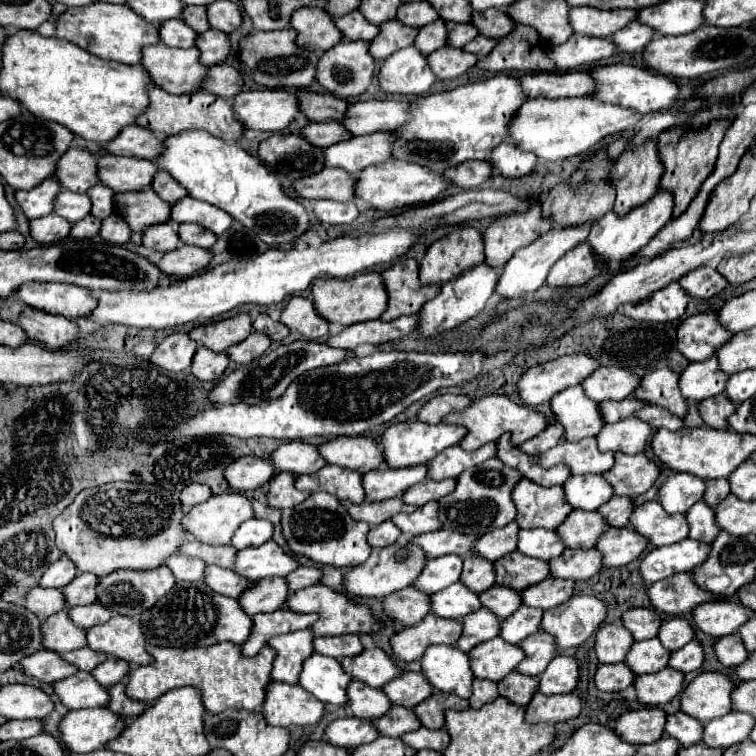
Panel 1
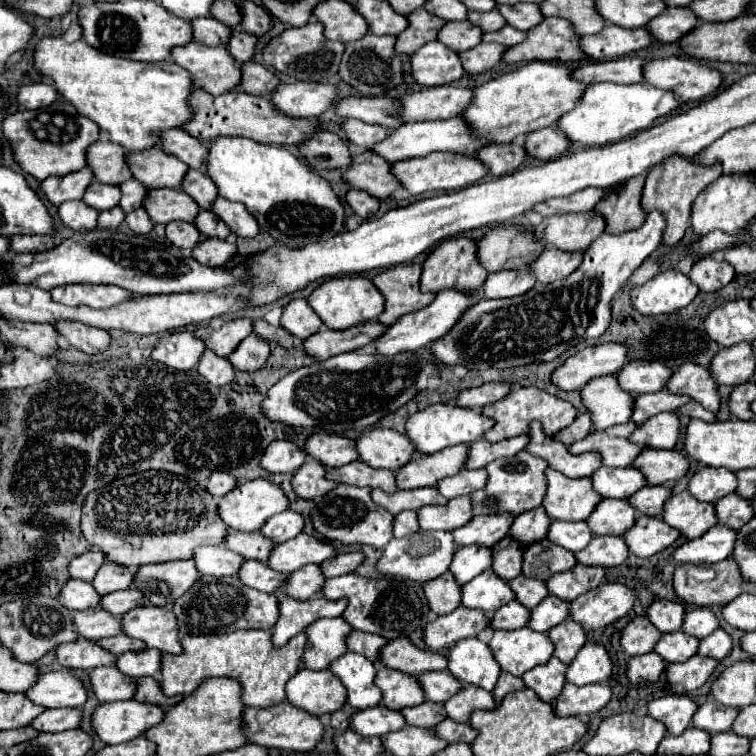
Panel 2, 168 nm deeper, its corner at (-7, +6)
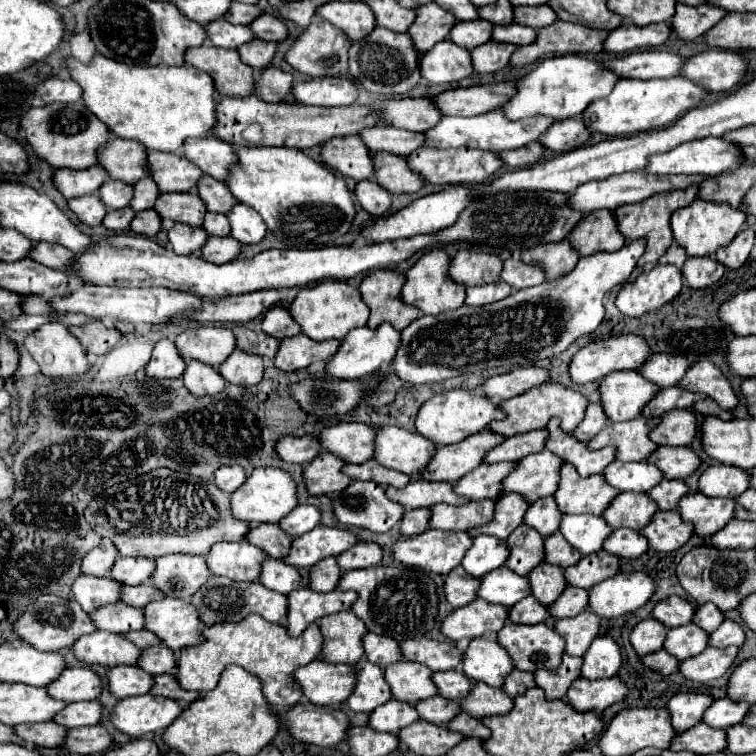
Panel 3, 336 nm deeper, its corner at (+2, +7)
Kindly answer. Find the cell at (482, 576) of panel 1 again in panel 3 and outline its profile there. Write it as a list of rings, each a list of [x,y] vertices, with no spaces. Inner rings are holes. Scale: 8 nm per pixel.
[[[520,525],[508,539],[512,557],[508,567],[520,575],[528,575],[534,567],[544,563],[544,537],[530,525]]]

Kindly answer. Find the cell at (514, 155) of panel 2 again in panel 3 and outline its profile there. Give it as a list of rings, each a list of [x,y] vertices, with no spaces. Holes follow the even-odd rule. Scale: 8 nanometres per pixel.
[[[532,143],[526,147],[514,149],[514,151],[504,151],[504,153],[500,153],[500,157],[510,169],[520,169],[520,167],[530,167],[530,165],[538,163],[540,159],[546,157],[546,153],[548,151],[544,149],[542,143]]]

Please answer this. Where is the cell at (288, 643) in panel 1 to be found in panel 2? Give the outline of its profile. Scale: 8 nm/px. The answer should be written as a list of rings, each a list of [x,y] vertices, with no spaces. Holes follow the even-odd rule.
[[[319,618],[305,628],[307,644],[301,662],[309,670],[325,670],[333,658],[345,654],[345,638],[351,632],[343,618]]]

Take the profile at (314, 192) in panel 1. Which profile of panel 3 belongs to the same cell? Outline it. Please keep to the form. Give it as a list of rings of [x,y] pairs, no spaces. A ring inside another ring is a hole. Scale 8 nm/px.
[[[382,151],[374,153],[372,159],[376,167],[374,181],[384,185],[384,189],[388,189],[390,193],[416,193],[426,185],[424,177],[414,173],[404,157]]]

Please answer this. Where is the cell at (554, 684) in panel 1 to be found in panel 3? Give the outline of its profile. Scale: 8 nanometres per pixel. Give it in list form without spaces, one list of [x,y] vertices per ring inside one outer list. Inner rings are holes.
[[[598,637],[592,641],[588,653],[584,655],[582,677],[586,679],[604,679],[618,673],[622,665],[622,651],[616,641],[610,637]]]

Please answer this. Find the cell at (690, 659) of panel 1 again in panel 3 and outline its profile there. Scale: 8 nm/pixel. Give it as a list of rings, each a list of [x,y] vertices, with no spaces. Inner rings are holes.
[[[726,619],[714,633],[710,633],[710,647],[724,649],[728,645],[742,645],[744,639],[744,629],[736,621]]]

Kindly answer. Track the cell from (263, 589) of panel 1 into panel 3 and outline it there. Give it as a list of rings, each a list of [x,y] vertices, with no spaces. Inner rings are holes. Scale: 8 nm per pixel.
[[[328,557],[320,563],[316,563],[316,567],[310,567],[312,573],[312,581],[310,587],[314,587],[316,591],[334,591],[340,577],[342,577],[342,569],[338,567],[336,557]]]

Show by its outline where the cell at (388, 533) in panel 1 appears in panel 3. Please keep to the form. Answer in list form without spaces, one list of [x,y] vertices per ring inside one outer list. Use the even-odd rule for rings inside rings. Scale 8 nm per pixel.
[[[410,509],[404,513],[402,523],[400,523],[400,531],[408,537],[412,535],[420,535],[424,531],[428,531],[430,527],[430,517],[432,511],[430,509]]]

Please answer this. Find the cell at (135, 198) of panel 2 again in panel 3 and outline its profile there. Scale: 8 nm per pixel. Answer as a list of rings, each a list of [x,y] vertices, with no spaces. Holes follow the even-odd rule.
[[[150,175],[144,177],[142,181],[138,181],[134,185],[134,189],[136,189],[136,197],[130,203],[132,209],[146,211],[146,209],[152,209],[156,205],[156,199],[160,195],[160,189],[158,189],[158,185],[154,183],[154,179]]]

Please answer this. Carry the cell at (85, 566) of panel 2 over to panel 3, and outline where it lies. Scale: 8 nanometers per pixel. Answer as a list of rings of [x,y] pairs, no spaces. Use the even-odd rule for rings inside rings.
[[[104,539],[96,549],[92,549],[84,559],[82,559],[82,573],[94,575],[94,577],[108,577],[110,569],[118,557],[118,549],[112,541]]]

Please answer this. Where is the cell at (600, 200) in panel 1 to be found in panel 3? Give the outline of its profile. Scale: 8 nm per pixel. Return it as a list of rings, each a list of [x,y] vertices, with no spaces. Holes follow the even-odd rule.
[[[564,239],[560,245],[538,245],[536,249],[526,249],[522,253],[522,261],[528,265],[538,265],[546,281],[554,281],[574,269],[578,263],[578,253]]]

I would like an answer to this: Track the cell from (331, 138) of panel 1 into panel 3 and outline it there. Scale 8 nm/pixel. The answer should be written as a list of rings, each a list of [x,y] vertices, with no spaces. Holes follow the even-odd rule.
[[[380,125],[380,129],[364,129],[360,137],[372,151],[388,151],[402,157],[408,157],[426,141],[424,133],[412,133],[412,131],[396,129],[390,125],[388,127]]]

